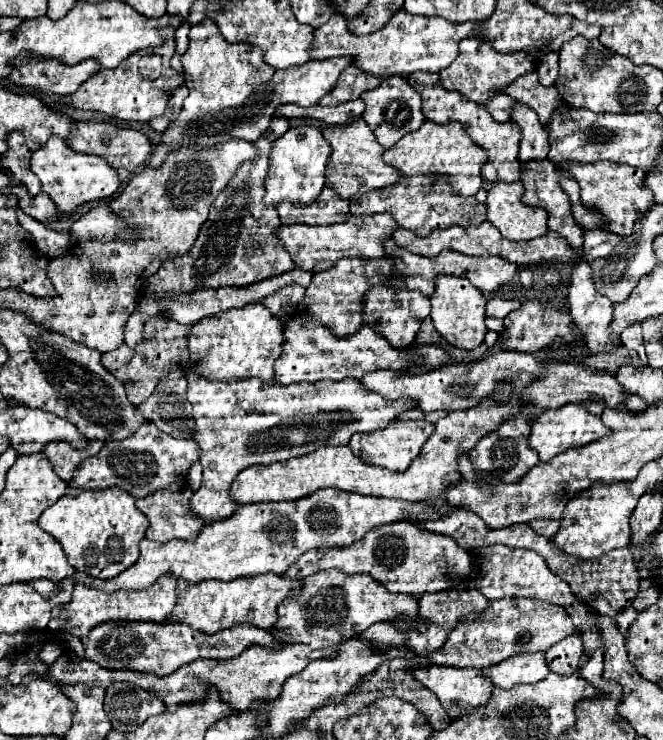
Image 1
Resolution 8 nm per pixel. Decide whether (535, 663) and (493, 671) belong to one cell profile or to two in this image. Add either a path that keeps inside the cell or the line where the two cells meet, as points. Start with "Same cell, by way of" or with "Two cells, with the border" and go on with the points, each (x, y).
Same cell, by way of (525, 672)

